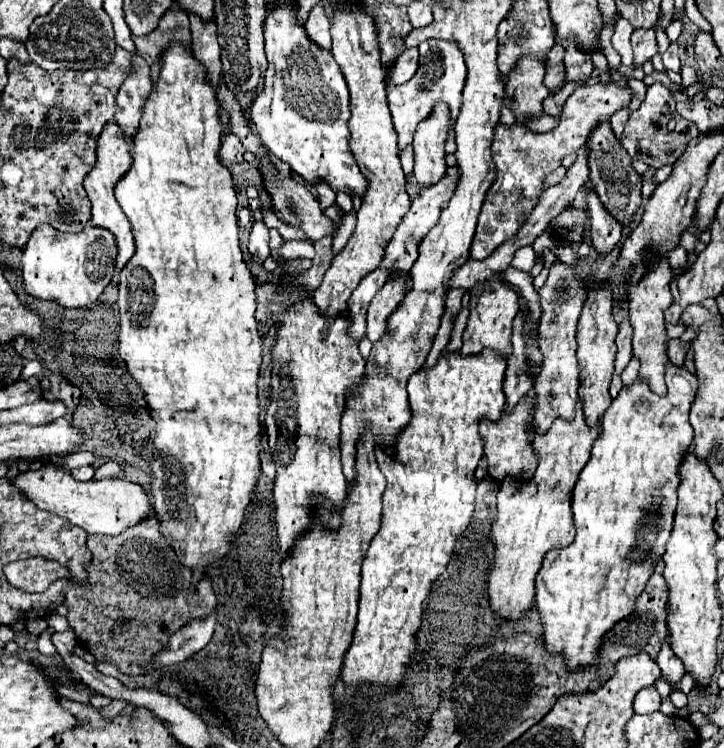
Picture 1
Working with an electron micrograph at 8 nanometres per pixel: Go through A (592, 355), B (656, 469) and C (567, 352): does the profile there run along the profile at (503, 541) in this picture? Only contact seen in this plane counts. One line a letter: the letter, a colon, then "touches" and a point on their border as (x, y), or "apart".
A: touches (584, 416)
B: touches (572, 517)
C: touches (560, 417)

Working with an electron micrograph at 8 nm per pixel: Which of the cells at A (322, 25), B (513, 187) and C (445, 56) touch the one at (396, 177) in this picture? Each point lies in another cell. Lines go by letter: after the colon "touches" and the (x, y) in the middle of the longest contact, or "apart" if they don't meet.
A: touches (330, 34)
B: apart
C: touches (391, 117)

